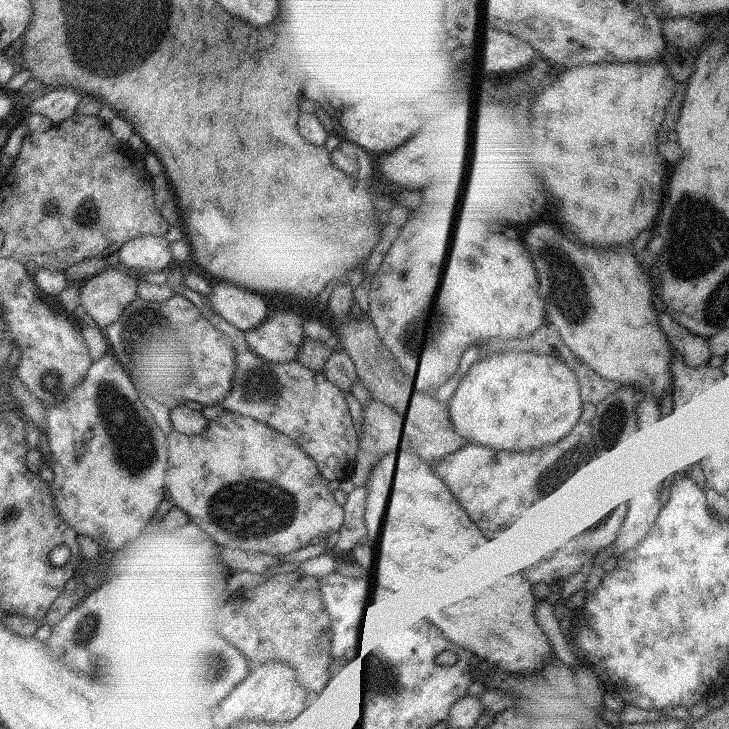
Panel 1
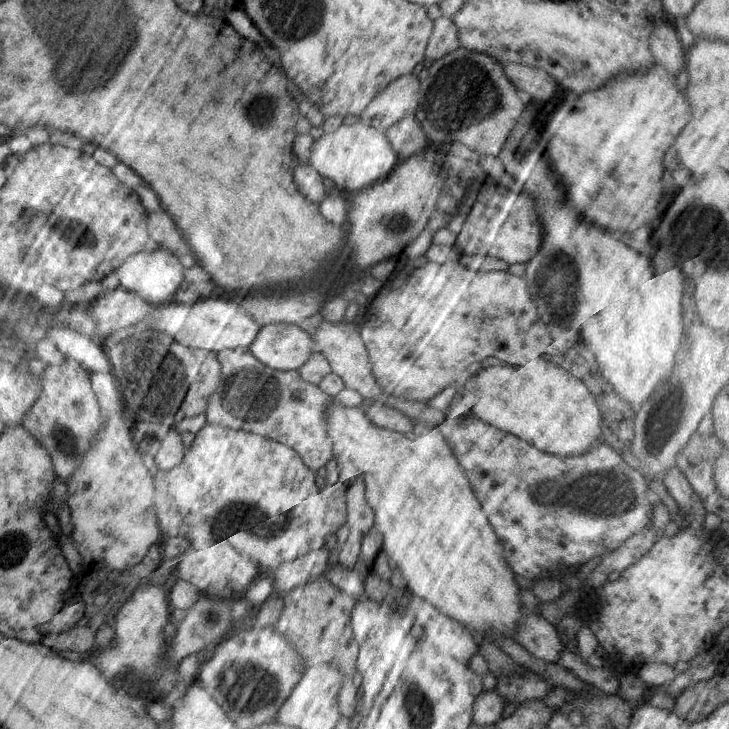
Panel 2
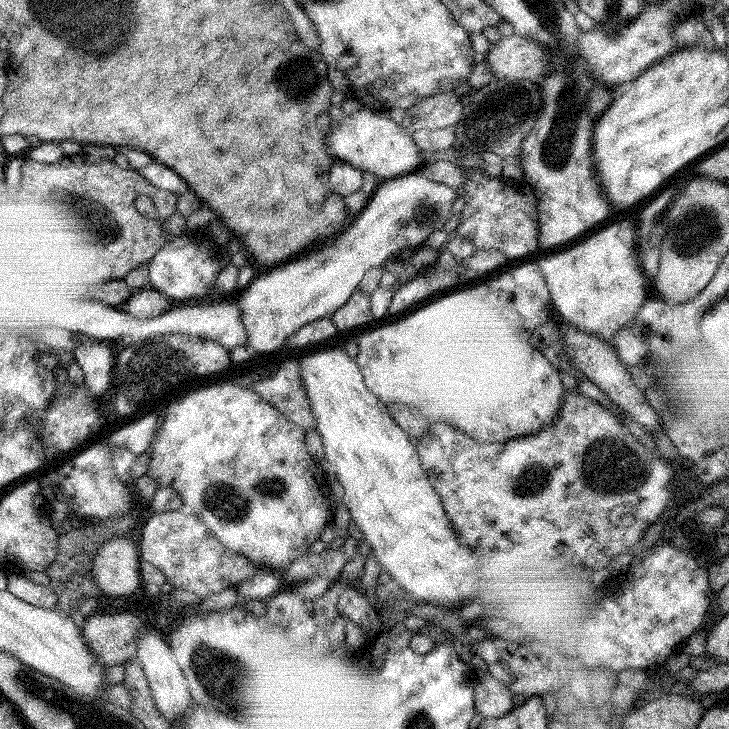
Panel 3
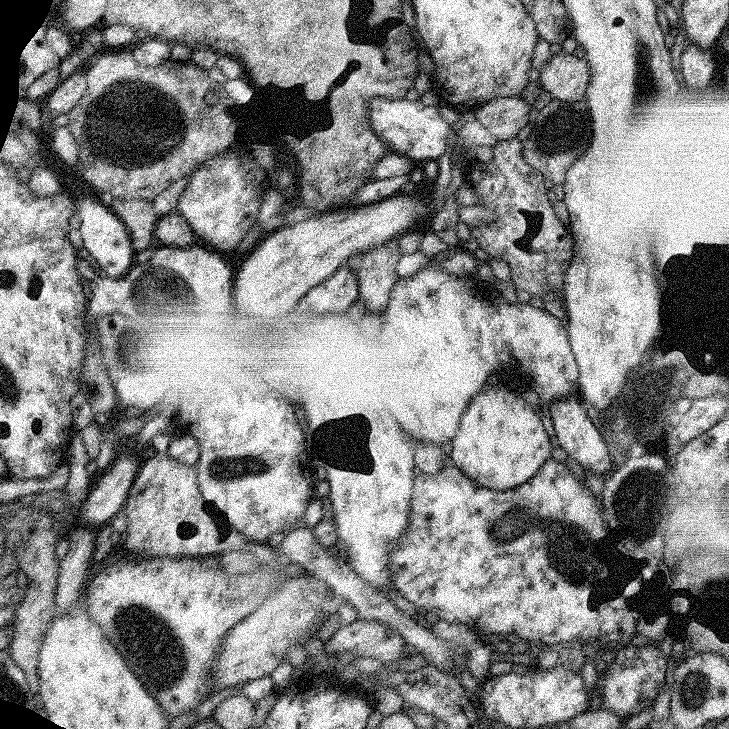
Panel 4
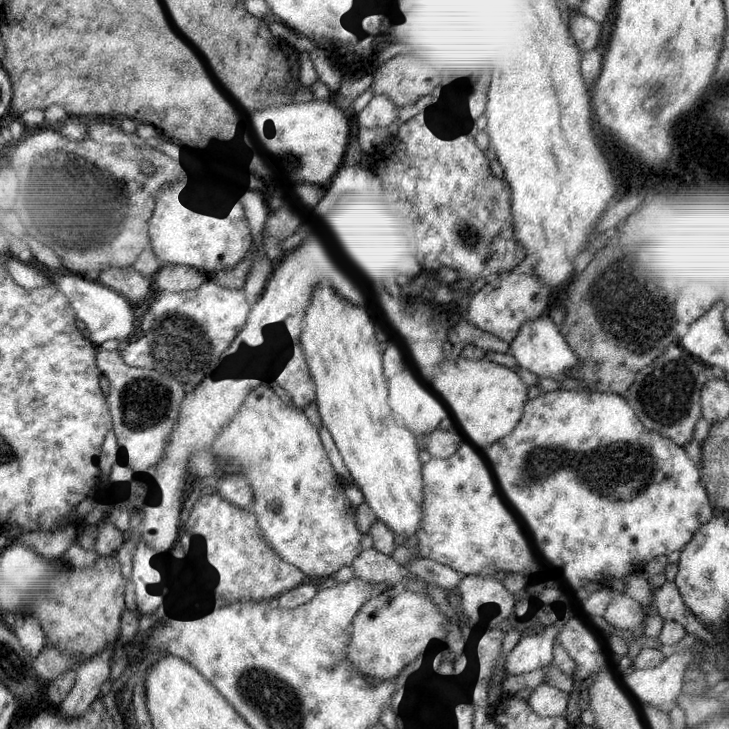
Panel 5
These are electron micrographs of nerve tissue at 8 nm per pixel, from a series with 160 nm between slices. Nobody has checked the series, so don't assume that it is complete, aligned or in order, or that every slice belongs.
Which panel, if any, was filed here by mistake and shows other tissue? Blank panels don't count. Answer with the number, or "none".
none

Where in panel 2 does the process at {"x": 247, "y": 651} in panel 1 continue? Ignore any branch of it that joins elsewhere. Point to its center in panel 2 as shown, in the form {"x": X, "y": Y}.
{"x": 320, "y": 623}

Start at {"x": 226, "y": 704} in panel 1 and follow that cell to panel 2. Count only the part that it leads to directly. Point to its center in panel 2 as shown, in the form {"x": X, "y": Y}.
{"x": 314, "y": 705}

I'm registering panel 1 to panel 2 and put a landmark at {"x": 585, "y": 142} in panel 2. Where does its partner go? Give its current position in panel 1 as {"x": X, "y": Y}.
{"x": 573, "y": 110}

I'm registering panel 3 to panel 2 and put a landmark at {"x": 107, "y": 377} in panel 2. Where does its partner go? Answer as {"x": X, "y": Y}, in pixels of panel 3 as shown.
{"x": 111, "y": 377}

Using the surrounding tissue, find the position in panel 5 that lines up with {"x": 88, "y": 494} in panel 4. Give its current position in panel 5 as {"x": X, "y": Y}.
{"x": 129, "y": 555}

